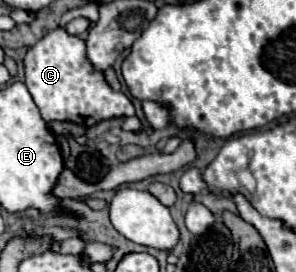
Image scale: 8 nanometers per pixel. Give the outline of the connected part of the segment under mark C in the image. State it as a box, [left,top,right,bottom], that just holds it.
[23,27,135,127]

